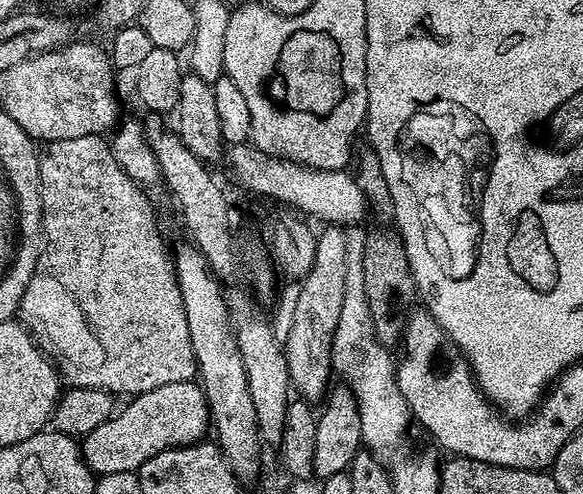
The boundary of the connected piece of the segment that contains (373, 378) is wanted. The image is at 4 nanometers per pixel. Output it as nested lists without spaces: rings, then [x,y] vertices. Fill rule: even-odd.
[[[359,226],[345,231],[345,302],[341,302],[341,318],[335,331],[331,351],[331,367],[336,377],[351,380],[356,408],[359,409],[363,444],[372,453],[383,454],[386,448],[395,448],[412,423],[411,411],[397,386],[396,361],[386,347],[375,337],[373,318],[369,314],[369,302],[365,302],[365,273],[361,270],[361,258],[365,255],[367,232]]]

